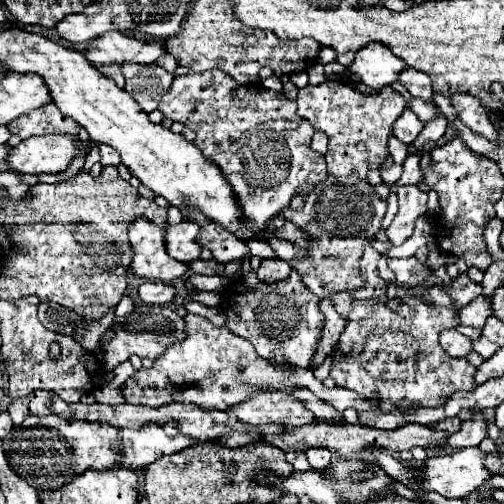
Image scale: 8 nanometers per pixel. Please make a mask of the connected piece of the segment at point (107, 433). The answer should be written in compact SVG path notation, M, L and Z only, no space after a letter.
M59 416L27 418L21 426L15 426L7 438L3 438L3 450L11 470L37 490L59 490L59 486L67 486L71 478L77 478L87 468L119 468L119 446L119 428Z

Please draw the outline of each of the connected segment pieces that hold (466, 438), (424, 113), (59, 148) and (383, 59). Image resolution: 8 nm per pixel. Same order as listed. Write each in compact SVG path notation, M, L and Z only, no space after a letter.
M479 410L473 412L473 420L463 422L461 430L457 434L453 434L445 444L453 446L453 448L467 448L467 446L479 446L479 442L487 436L485 432L485 420L481 416Z
M411 100L409 104L407 104L415 114L419 114L419 118L423 120L423 122L429 122L429 120L433 120L435 118L435 114L437 114L437 110L435 110L435 104L433 102L423 102L423 100Z
M37 136L27 138L9 152L9 168L27 174L55 174L67 170L81 150L91 150L93 142L83 142L79 136Z
M371 42L361 48L355 54L353 64L349 66L349 70L359 78L359 82L373 90L381 90L383 86L397 82L401 70L405 68L407 64L397 58L385 44L379 42Z

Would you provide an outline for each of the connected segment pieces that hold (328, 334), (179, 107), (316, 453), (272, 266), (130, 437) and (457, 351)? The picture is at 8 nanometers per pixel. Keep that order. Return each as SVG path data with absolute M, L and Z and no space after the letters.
M327 296L321 300L321 312L325 314L325 328L323 328L323 338L319 342L319 348L311 360L311 368L317 368L319 364L323 364L325 356L333 350L335 342L339 340L339 334L343 332L343 328L347 326L347 318L343 318L335 306L333 306L333 296Z
M207 70L199 74L175 76L169 94L159 104L159 110L173 122L183 122L189 126L197 134L195 146L201 148L207 158L219 164L227 176L229 184L241 200L243 214L251 222L243 224L239 232L235 232L235 236L241 240L255 238L255 234L271 216L283 208L289 208L293 196L311 194L311 190L315 190L315 186L327 178L325 158L311 148L311 136L315 128L305 118L299 118L296 101L291 102L283 92L273 92L263 86L241 86L221 70Z
M311 448L305 454L307 454L311 468L327 468L331 464L331 458L333 458L329 450L319 450L319 448Z
M265 258L265 260L261 260L261 268L257 270L257 278L261 282L277 282L277 280L287 278L289 272L291 272L291 268L285 260Z
M141 426L139 430L121 430L123 440L123 468L141 470L147 464L151 464L161 454L175 454L183 448L189 448L195 444L195 438L187 438L185 434L167 436L161 426Z
M455 328L451 330L443 330L443 334L439 336L441 340L441 346L447 354L451 356L457 356L457 358L463 358L471 352L471 340L463 334L459 334Z

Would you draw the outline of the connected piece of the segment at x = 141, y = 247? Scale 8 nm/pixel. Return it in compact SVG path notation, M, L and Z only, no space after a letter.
M137 218L129 226L129 242L133 246L131 270L149 280L171 282L189 272L185 262L179 262L167 254L165 248L167 224L147 222L147 218Z

